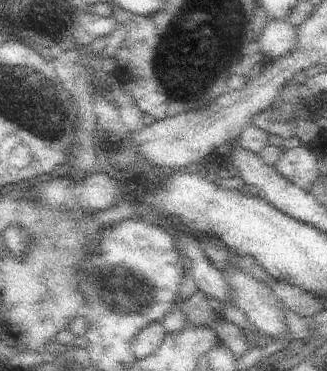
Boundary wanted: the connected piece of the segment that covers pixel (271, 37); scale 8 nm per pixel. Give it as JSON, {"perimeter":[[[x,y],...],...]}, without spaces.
{"perimeter":[[[271,21],[267,24],[264,31],[261,33],[261,36],[258,38],[256,50],[263,54],[263,59],[265,61],[278,59],[294,50],[297,39],[297,29],[289,21]]]}

